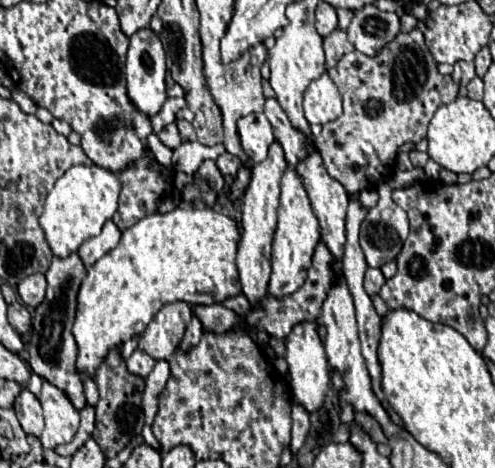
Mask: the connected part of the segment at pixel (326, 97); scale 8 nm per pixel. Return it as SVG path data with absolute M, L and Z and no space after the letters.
M322 74L304 92L304 112L310 124L326 124L342 112L342 96L328 74Z

